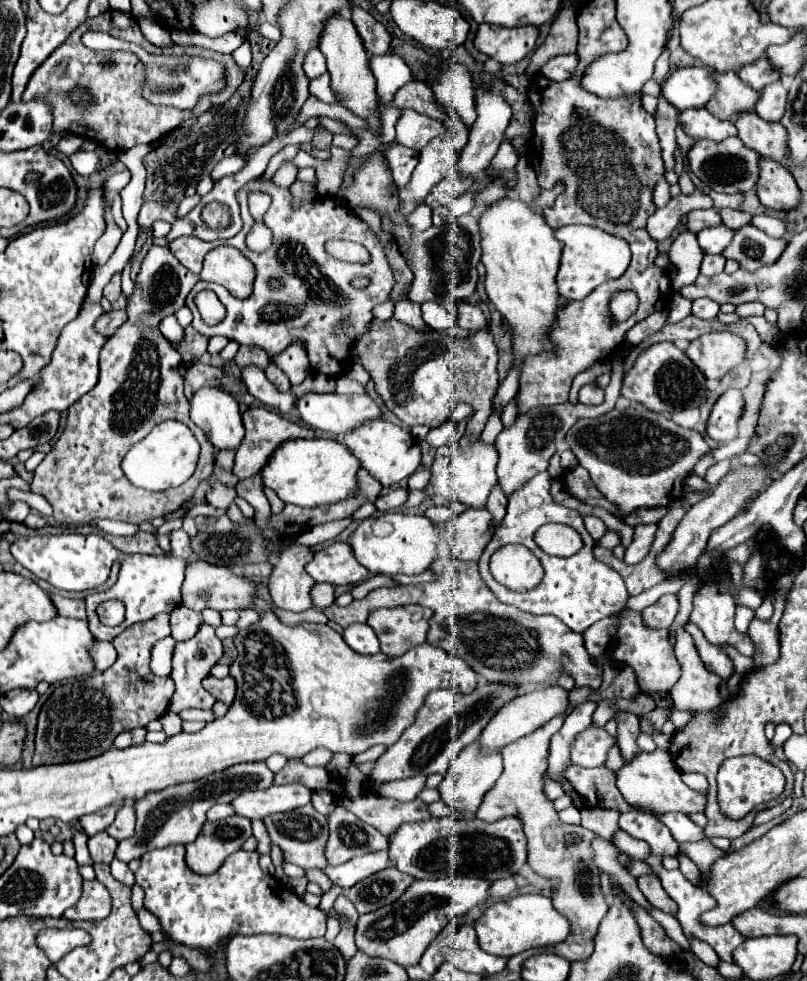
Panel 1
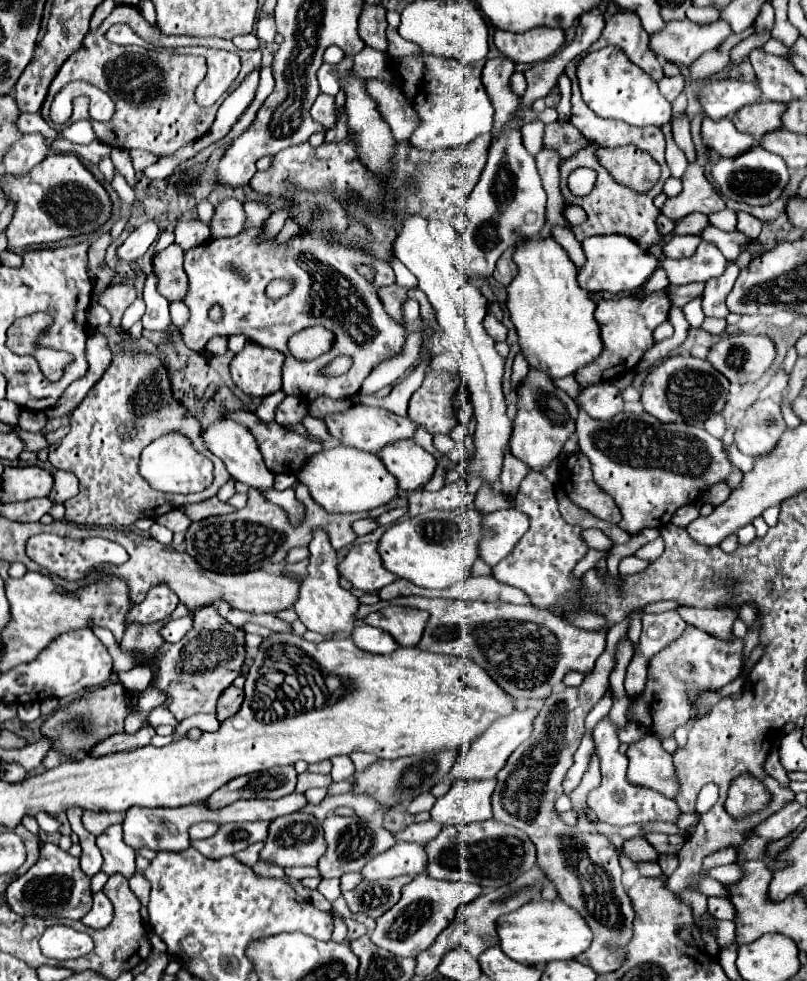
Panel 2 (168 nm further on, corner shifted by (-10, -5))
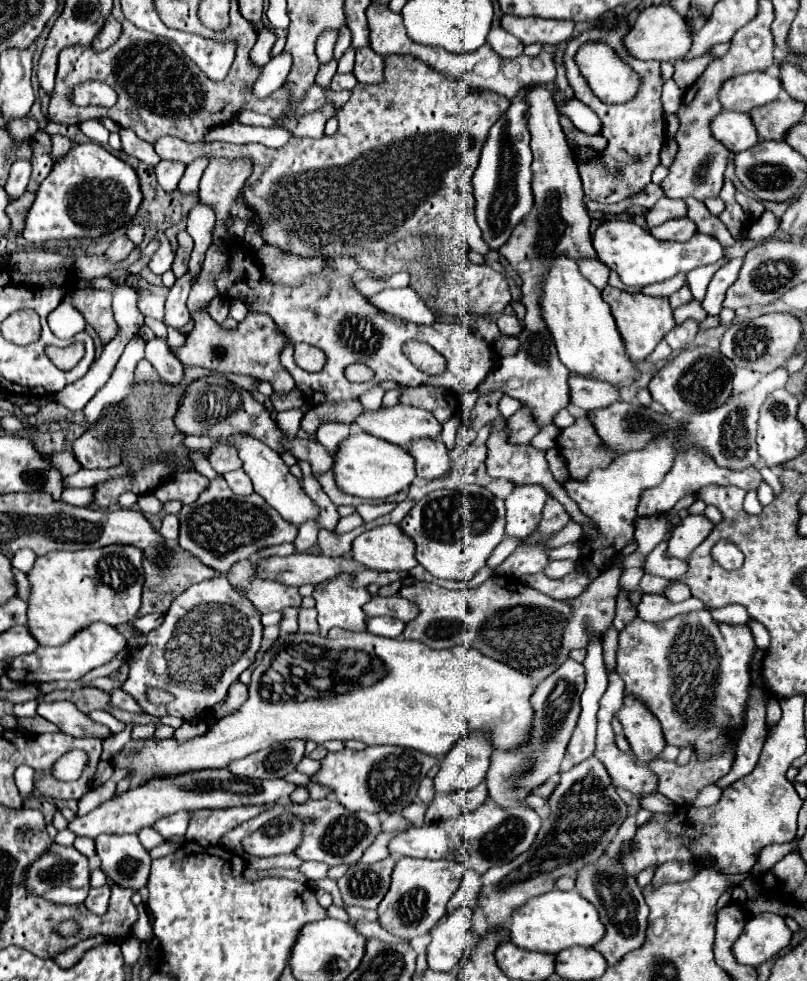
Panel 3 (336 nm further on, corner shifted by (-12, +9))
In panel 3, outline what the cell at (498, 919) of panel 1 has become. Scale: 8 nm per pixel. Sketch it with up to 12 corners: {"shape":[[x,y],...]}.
{"shape":[[576,890],[514,910],[510,942],[558,954],[590,948],[606,928]]}

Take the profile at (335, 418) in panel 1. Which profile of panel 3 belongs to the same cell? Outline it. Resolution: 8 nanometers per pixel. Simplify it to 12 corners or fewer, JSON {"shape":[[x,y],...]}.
{"shape":[[392,406],[362,412],[356,426],[402,448],[436,438],[428,410]]}

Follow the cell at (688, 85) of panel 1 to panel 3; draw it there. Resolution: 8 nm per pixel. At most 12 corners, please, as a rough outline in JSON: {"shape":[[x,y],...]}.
{"shape":[[766,72],[728,80],[726,110],[750,112],[778,100],[782,84]]}

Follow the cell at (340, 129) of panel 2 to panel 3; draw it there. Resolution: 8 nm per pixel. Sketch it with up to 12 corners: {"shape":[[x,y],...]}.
{"shape":[[336,74],[330,82],[332,90],[350,90],[358,80],[348,74]]}

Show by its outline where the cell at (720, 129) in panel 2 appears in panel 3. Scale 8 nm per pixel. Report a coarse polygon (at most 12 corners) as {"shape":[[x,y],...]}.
{"shape":[[724,110],[712,134],[730,152],[758,144],[748,114]]}

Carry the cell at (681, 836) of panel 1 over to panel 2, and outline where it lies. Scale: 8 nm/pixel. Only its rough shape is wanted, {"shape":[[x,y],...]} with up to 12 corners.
{"shape":[[616,726],[594,728],[602,782],[588,794],[598,820],[628,826],[680,818],[674,800],[632,786]]}

